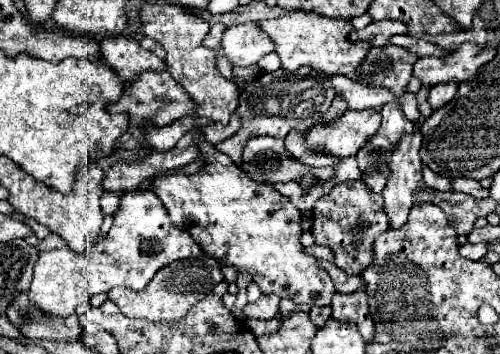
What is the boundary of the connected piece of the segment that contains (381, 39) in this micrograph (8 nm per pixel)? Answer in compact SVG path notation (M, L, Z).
M380 21L380 23L370 23L364 31L358 31L360 35L376 35L372 38L364 38L358 36L357 32L353 30L349 36L352 43L368 42L371 47L384 46L387 43L390 35L396 33L406 33L406 25L400 21Z

